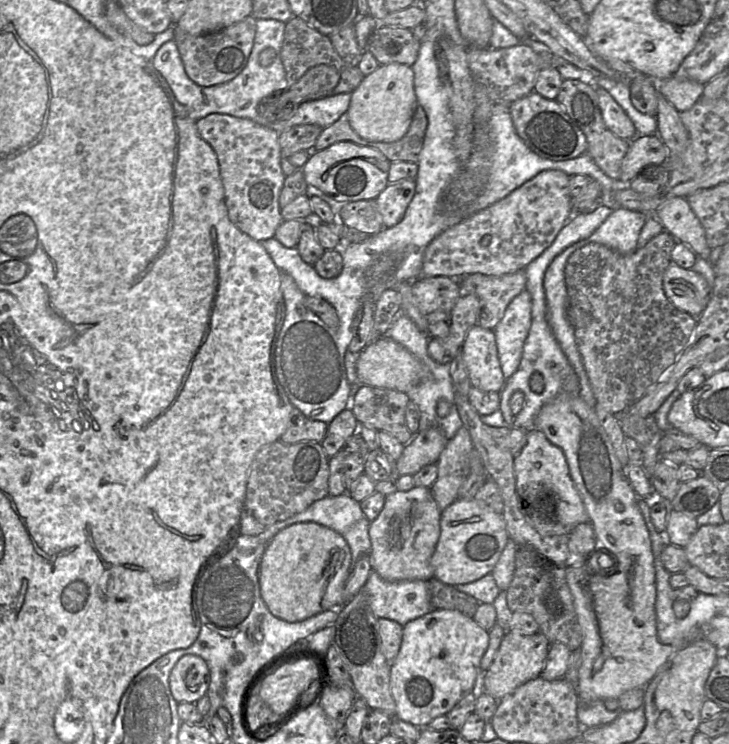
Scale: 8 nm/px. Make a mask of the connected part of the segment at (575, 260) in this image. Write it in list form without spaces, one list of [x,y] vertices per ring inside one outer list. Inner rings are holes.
[[[663,230],[652,238],[644,247],[637,248],[632,254],[623,255],[609,247],[598,243],[589,243],[571,254],[565,266],[565,283],[570,303],[570,315],[574,320],[575,314],[582,311],[590,316],[590,323],[585,327],[574,324],[575,339],[581,359],[589,379],[592,391],[597,400],[597,404],[606,412],[611,414],[621,414],[632,403],[640,399],[658,381],[660,376],[676,361],[686,345],[689,343],[694,328],[697,325],[697,317],[676,308],[666,297],[663,289],[663,277],[665,270],[672,261],[671,252],[676,244],[676,238],[667,230]]]

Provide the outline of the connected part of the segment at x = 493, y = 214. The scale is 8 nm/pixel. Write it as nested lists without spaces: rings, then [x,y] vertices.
[[[560,170],[542,171],[504,199],[445,230],[426,247],[421,277],[446,276],[460,280],[472,274],[501,276],[524,269],[552,244],[559,231],[572,217],[569,180],[570,176]]]

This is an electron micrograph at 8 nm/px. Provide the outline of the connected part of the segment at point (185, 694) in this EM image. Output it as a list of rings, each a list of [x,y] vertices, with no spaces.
[[[194,654],[182,656],[169,677],[170,690],[178,703],[196,703],[207,694],[210,681],[211,675],[206,661]]]

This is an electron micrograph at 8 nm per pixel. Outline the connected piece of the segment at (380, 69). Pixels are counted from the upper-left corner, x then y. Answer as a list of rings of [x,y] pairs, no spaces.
[[[392,62],[380,64],[371,74],[364,76],[351,93],[347,113],[351,127],[360,137],[372,142],[391,143],[407,133],[417,107],[412,67]]]

